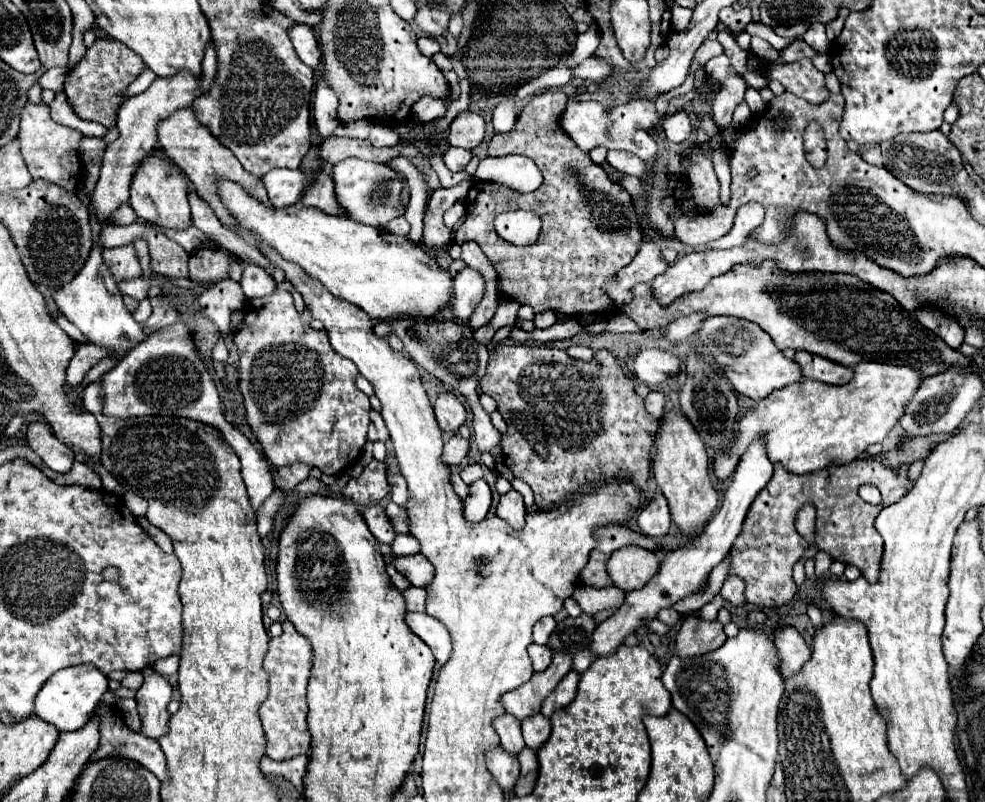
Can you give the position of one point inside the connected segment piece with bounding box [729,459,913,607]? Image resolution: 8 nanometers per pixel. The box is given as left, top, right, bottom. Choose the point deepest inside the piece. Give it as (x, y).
(768, 546)

